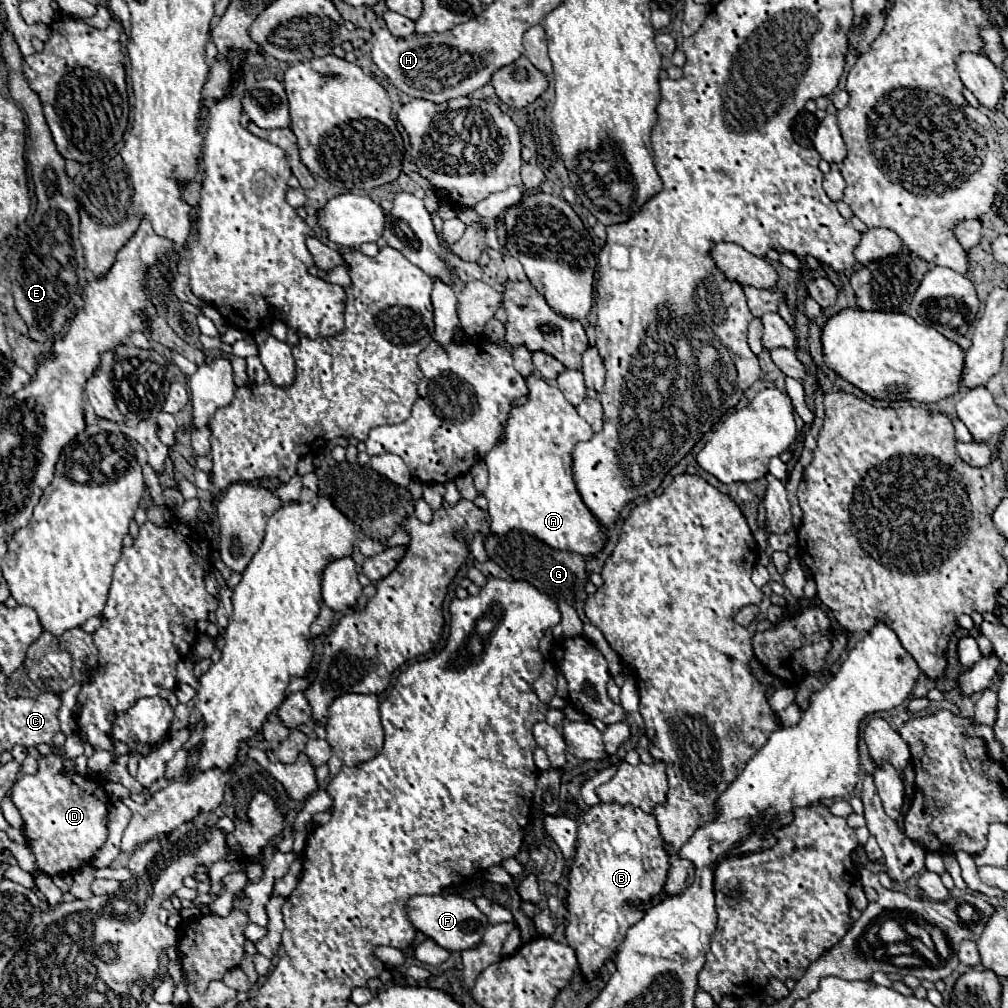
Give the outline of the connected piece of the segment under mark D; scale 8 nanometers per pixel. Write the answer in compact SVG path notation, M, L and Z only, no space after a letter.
M45 755L39 759L37 775L21 775L13 789L13 803L25 821L23 833L37 857L39 871L47 875L73 873L91 861L107 839L107 793L101 779L81 777L71 759Z

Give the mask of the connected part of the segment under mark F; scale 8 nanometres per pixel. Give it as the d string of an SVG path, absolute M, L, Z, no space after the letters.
M415 895L407 901L407 913L421 933L449 951L465 951L477 947L485 929L489 927L485 913L481 913L475 903L461 895Z

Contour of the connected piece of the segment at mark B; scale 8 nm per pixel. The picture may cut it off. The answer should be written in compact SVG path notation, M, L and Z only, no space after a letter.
M597 803L589 807L589 811L579 821L579 841L577 841L577 853L575 863L571 865L571 873L567 877L567 927L565 937L567 943L575 949L581 973L585 979L591 979L599 969L603 967L605 959L609 959L621 941L625 939L625 933L643 911L629 905L629 901L649 901L655 897L665 881L669 871L669 859L663 851L663 839L657 829L657 821L653 813L645 813L639 807L633 805L619 805L619 803Z

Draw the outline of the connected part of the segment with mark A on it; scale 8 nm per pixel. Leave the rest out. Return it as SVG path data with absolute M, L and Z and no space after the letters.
M533 373L527 377L527 385L529 385L529 403L511 409L509 419L503 423L501 441L485 457L485 463L489 467L489 485L485 489L485 499L489 501L487 513L491 519L489 531L499 537L509 535L511 531L519 531L547 543L551 549L571 551L583 557L595 557L607 543L607 529L601 527L597 517L583 503L575 487L573 459L571 459L575 443L589 441L593 431L589 423L583 417L579 417L575 407L563 397L563 393L557 387L547 385L543 377Z

